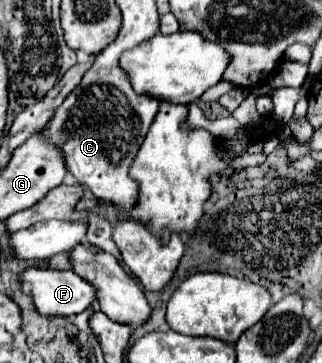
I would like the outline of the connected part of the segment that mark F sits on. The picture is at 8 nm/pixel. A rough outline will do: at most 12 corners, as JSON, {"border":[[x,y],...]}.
{"border":[[31,266],[21,272],[37,312],[71,316],[95,300],[71,270]]}

